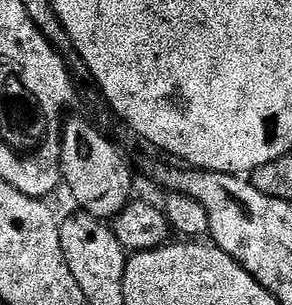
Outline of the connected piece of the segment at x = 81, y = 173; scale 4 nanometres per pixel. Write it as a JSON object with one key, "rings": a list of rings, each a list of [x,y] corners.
{"rings":[[[80,117],[63,122],[60,131],[60,176],[72,197],[85,213],[101,219],[115,218],[128,206],[132,193],[132,173],[124,157],[91,125]]]}

